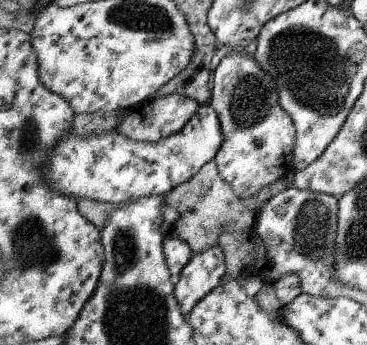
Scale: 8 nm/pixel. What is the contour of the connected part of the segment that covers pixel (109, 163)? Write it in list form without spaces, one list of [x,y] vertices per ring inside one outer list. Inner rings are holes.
[[[207,103],[198,109],[182,132],[155,143],[133,141],[117,128],[93,137],[81,137],[73,130],[55,153],[51,153],[53,161],[45,169],[47,179],[59,193],[77,197],[79,202],[99,199],[107,203],[129,203],[139,198],[166,196],[186,184],[203,165],[214,160],[225,141],[219,115]]]

